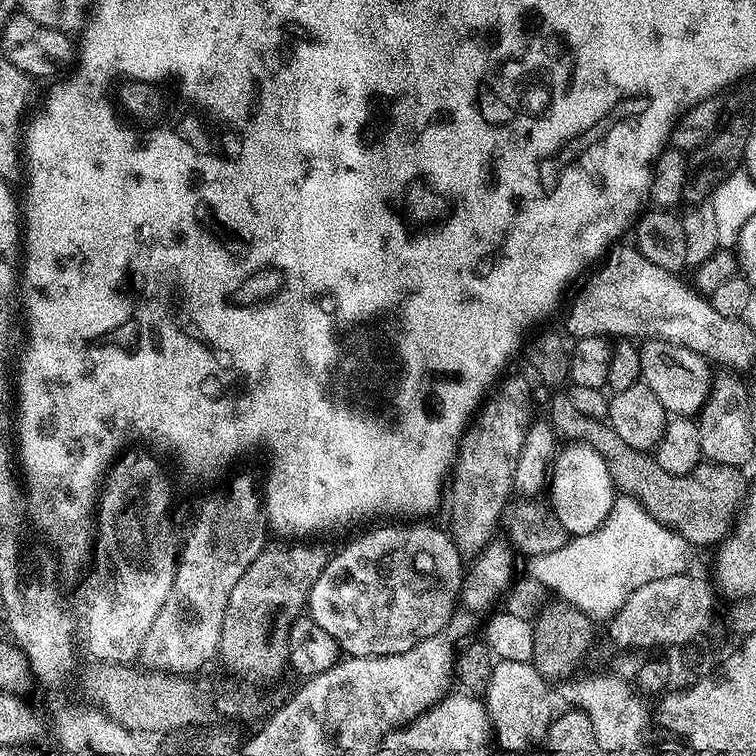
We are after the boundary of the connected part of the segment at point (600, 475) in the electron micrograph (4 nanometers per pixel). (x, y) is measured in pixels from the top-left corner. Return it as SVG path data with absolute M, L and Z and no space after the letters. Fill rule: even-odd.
M570 442L557 451L550 468L549 505L563 528L573 536L586 536L602 527L615 504L616 491L609 468L600 454L583 442Z

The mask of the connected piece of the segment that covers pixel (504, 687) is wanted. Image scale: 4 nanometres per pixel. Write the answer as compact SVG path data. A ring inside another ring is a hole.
M500 660L493 663L490 682L482 699L486 705L488 722L494 733L494 740L501 744L508 752L520 752L527 744L536 740L535 732L540 724L531 716L532 708L540 708L544 700L532 692L540 692L546 687L543 676L532 667L531 663L519 664L518 662ZM504 692L516 692L513 696L504 696Z

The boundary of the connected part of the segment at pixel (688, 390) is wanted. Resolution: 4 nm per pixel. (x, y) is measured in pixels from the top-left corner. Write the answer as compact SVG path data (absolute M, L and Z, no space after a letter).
M645 339L639 345L640 380L662 402L665 412L672 416L695 417L707 399L713 375L708 372L709 361L698 353L671 344L670 341Z

